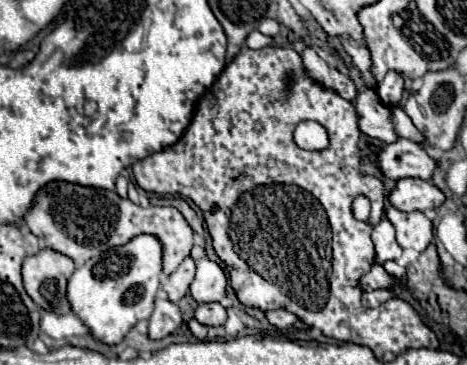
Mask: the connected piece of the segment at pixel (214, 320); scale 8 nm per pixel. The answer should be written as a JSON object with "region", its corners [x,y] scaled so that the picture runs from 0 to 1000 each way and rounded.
{"region":[[[426,833],[418,877],[439,893],[478,893],[486,877],[486,855],[473,833]]]}

